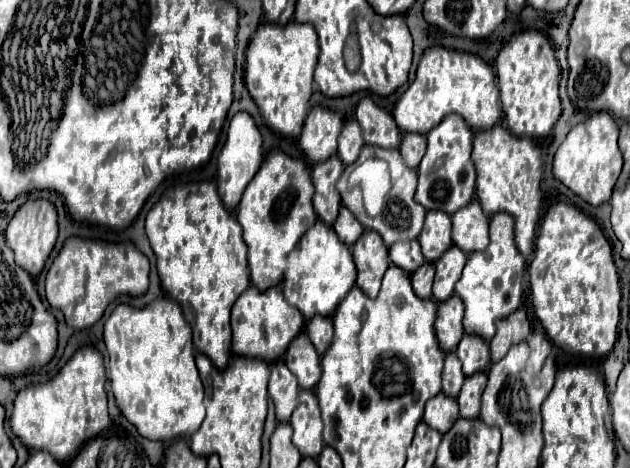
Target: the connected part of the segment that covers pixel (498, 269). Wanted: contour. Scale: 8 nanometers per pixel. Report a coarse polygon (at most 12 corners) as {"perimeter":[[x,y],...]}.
{"perimeter":[[492,216],[486,252],[456,284],[464,330],[490,342],[522,306],[514,220]]}

